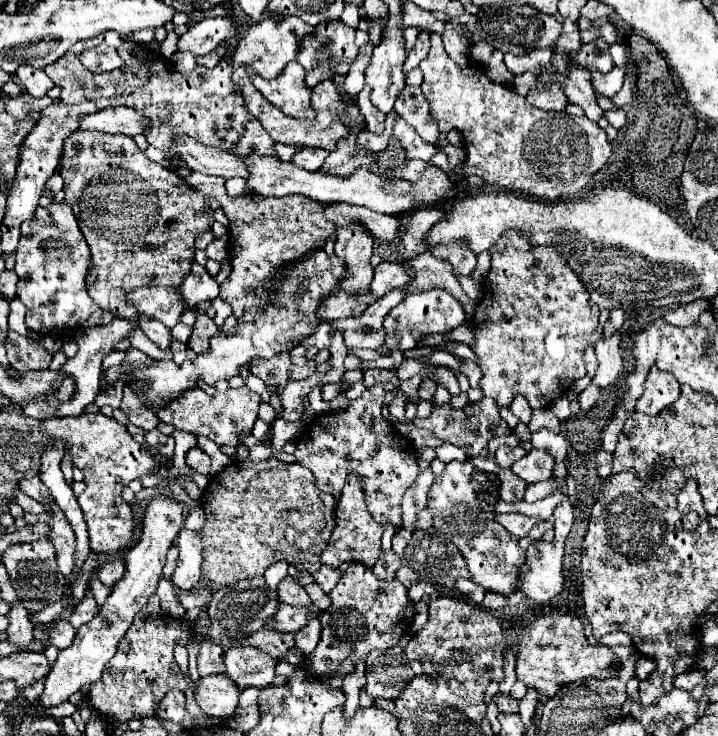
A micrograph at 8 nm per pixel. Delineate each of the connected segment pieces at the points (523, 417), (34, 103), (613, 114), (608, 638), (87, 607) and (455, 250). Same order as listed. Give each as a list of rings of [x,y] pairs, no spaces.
[[[515,396],[509,408],[511,408],[511,412],[513,412],[523,424],[529,424],[529,420],[531,420],[531,408],[527,406],[527,400],[525,400],[523,396]]]
[[[3,96],[3,100],[5,100],[5,110],[7,110],[7,114],[11,114],[11,116],[17,118],[17,120],[23,120],[23,118],[27,118],[31,112],[41,112],[41,110],[45,110],[47,106],[59,102],[59,100],[51,100],[49,96],[43,96],[43,98],[33,98],[33,96],[9,98],[9,96]]]
[[[609,110],[609,112],[605,112],[605,118],[607,118],[607,122],[613,126],[613,128],[623,128],[626,124],[626,114],[623,114],[621,110]]]
[[[615,631],[611,634],[606,634],[600,639],[599,642],[600,644],[603,644],[609,647],[613,647],[616,645],[623,645],[623,646],[633,645],[631,638],[627,634],[621,631]]]
[[[85,594],[85,598],[81,600],[79,606],[75,606],[75,612],[67,618],[67,622],[69,622],[73,628],[79,628],[81,624],[89,622],[95,614],[97,614],[97,604],[95,604],[95,600],[93,600],[91,594]]]
[[[465,238],[461,240],[451,240],[449,244],[437,244],[433,248],[433,254],[437,258],[443,258],[447,262],[453,264],[453,272],[455,274],[471,274],[475,268],[475,252],[469,248],[469,244],[465,242]]]

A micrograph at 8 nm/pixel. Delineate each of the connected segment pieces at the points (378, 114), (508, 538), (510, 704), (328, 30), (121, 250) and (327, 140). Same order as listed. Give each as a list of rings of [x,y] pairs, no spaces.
[[[365,86],[359,94],[357,94],[357,104],[361,114],[365,116],[365,126],[369,132],[375,134],[383,134],[383,122],[385,122],[385,114],[381,110],[377,110],[377,106],[373,106],[371,102],[371,88]]]
[[[469,462],[445,464],[445,470],[441,472],[441,476],[435,480],[435,484],[427,494],[427,506],[435,510],[433,526],[439,528],[439,532],[447,534],[451,542],[455,542],[455,546],[461,550],[467,562],[467,570],[471,572],[471,580],[489,592],[509,596],[519,588],[521,574],[527,572],[527,554],[519,546],[519,538],[507,534],[503,526],[495,526],[491,518],[495,510],[485,502],[477,502],[475,498],[475,492],[491,486],[491,482],[497,480],[497,476],[491,476],[487,484],[477,484],[471,482],[473,470],[475,468]]]
[[[497,694],[497,696],[495,696],[495,702],[497,702],[497,706],[499,706],[501,712],[513,712],[513,714],[517,714],[521,700],[511,698],[509,694]]]
[[[341,20],[335,22],[321,22],[319,24],[319,34],[307,36],[301,40],[301,50],[297,56],[297,62],[305,68],[305,84],[313,88],[319,80],[331,78],[335,74],[347,74],[351,62],[357,58],[357,46],[355,46],[355,30],[345,28]]]
[[[75,130],[63,142],[63,154],[59,162],[59,176],[65,186],[65,204],[75,212],[79,228],[91,248],[91,270],[87,276],[87,288],[91,298],[105,310],[121,318],[135,318],[135,310],[123,302],[125,294],[144,286],[179,286],[183,274],[191,268],[197,234],[211,228],[211,214],[205,196],[191,190],[183,178],[175,172],[151,162],[145,152],[127,136],[111,136],[99,132]]]
[[[233,70],[233,82],[239,84],[241,88],[241,94],[243,94],[243,100],[245,100],[245,108],[247,112],[251,112],[253,118],[257,118],[263,128],[267,130],[267,134],[275,140],[275,142],[281,142],[281,144],[303,144],[303,146],[321,146],[325,150],[331,150],[335,140],[343,138],[347,134],[347,128],[339,122],[339,110],[341,108],[341,96],[339,96],[339,90],[335,86],[333,80],[323,80],[319,82],[315,88],[313,88],[313,96],[311,96],[311,108],[315,110],[315,118],[313,120],[305,120],[305,118],[291,118],[291,116],[285,116],[277,106],[273,106],[251,82],[251,78],[247,76],[245,70]]]

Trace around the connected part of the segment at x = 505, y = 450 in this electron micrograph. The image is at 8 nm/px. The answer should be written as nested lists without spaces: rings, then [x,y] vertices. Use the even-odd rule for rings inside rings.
[[[499,446],[497,448],[497,464],[499,464],[499,468],[509,468],[515,460],[523,458],[525,454],[527,452],[523,448],[519,448],[519,446],[515,446],[515,448],[511,448],[511,446]]]

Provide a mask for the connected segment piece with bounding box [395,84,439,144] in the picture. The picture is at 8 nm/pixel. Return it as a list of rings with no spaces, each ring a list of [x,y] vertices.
[[[405,86],[401,94],[395,100],[395,112],[405,118],[407,124],[411,124],[425,142],[437,144],[439,128],[429,116],[429,104],[421,92],[419,86]]]

